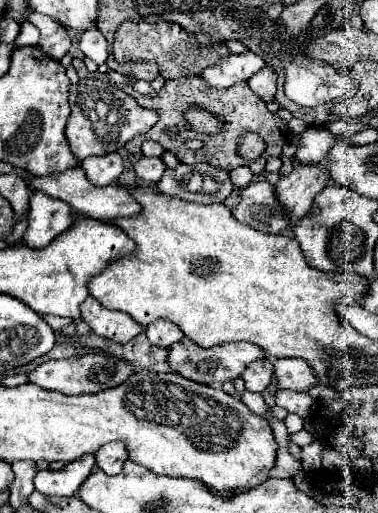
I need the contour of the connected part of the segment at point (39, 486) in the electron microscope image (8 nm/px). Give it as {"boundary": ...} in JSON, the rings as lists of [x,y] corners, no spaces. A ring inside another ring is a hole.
{"boundary":[[[84,454],[62,470],[40,470],[34,478],[36,490],[46,496],[74,496],[94,468],[94,454]]]}

